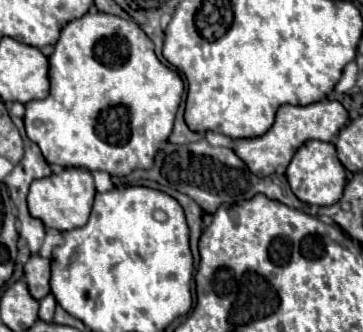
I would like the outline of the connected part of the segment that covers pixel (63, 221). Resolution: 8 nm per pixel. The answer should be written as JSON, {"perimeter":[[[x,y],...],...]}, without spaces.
{"perimeter":[[[66,168],[58,174],[32,182],[32,186],[28,190],[28,210],[34,218],[40,218],[46,228],[72,230],[72,228],[80,228],[88,222],[94,194],[96,194],[96,188],[94,188],[92,174],[88,170]]]}

